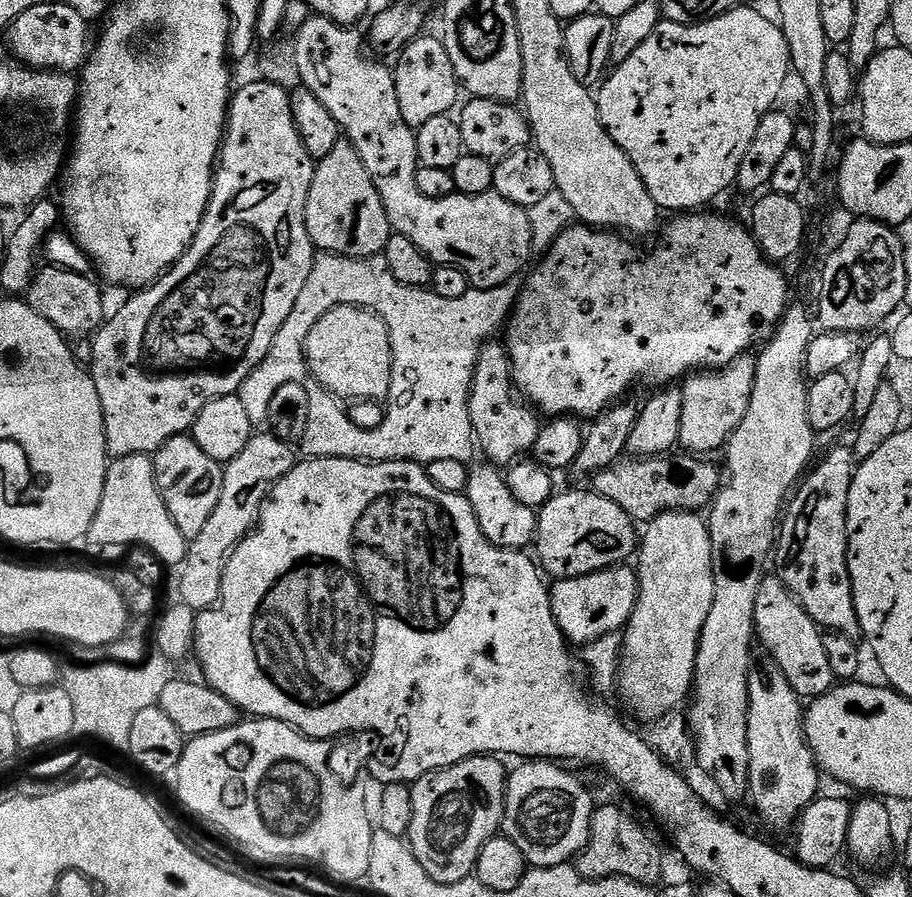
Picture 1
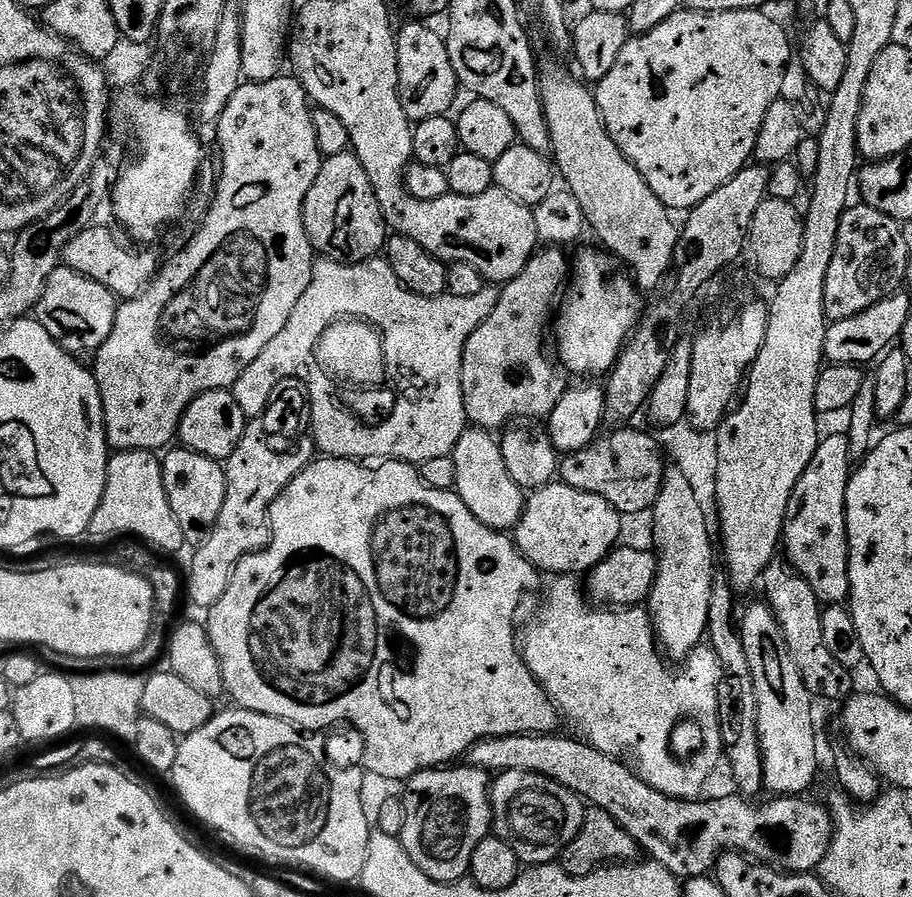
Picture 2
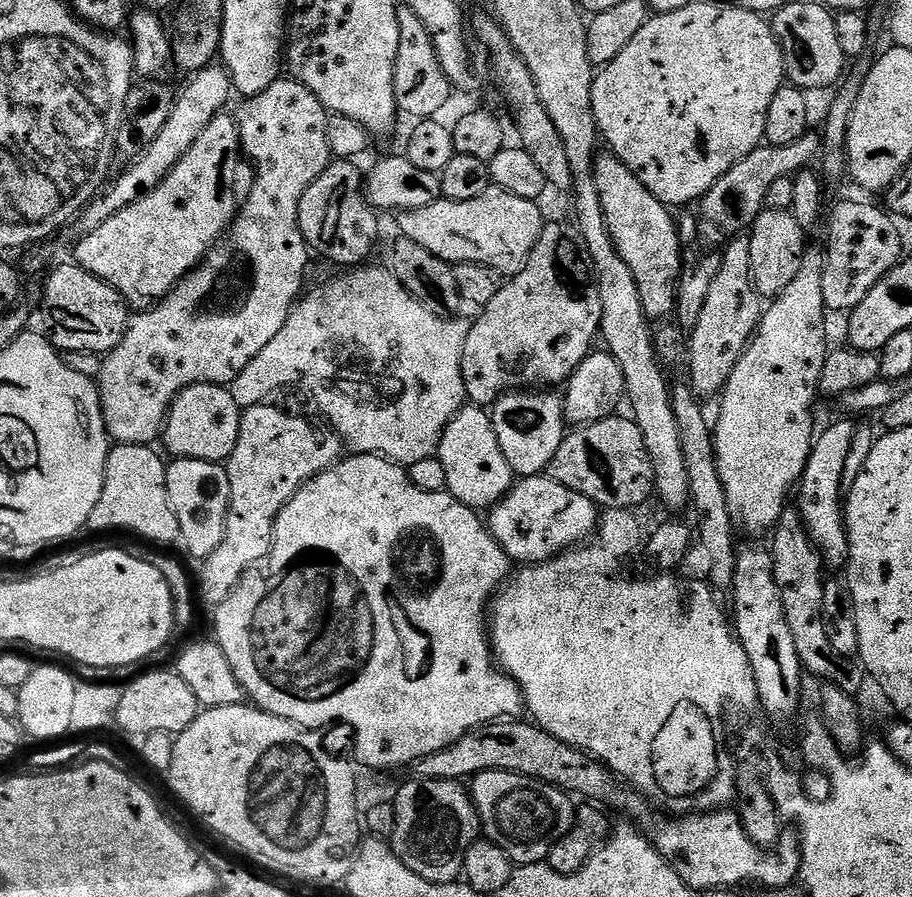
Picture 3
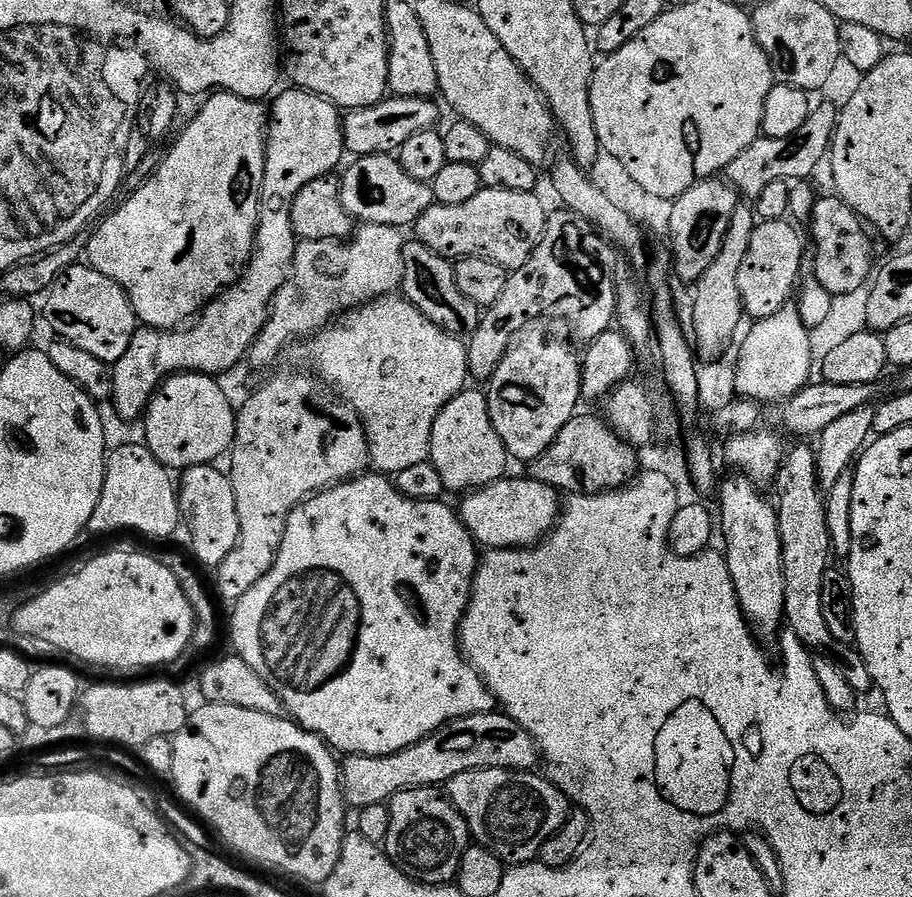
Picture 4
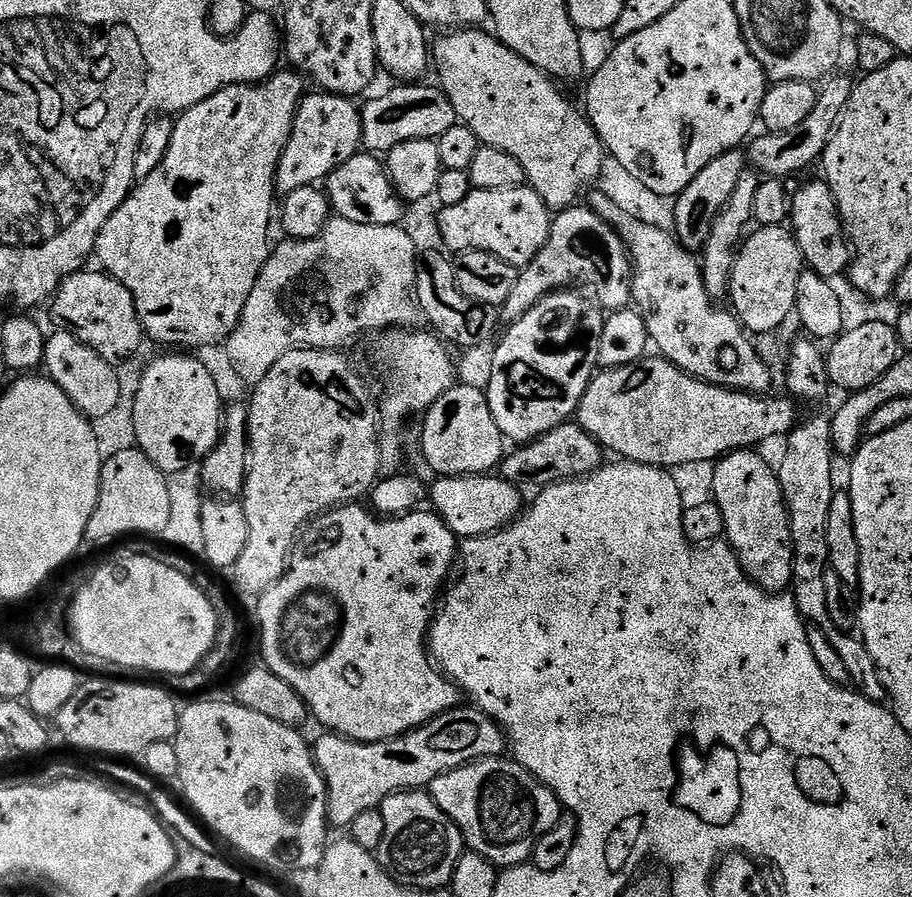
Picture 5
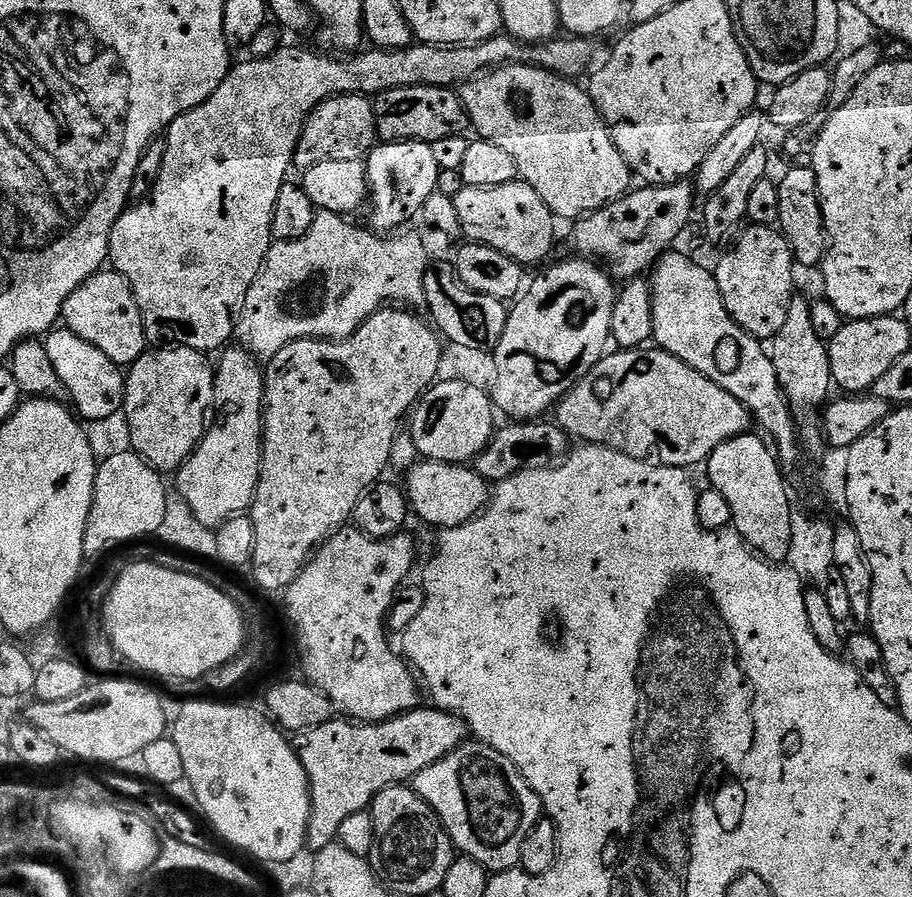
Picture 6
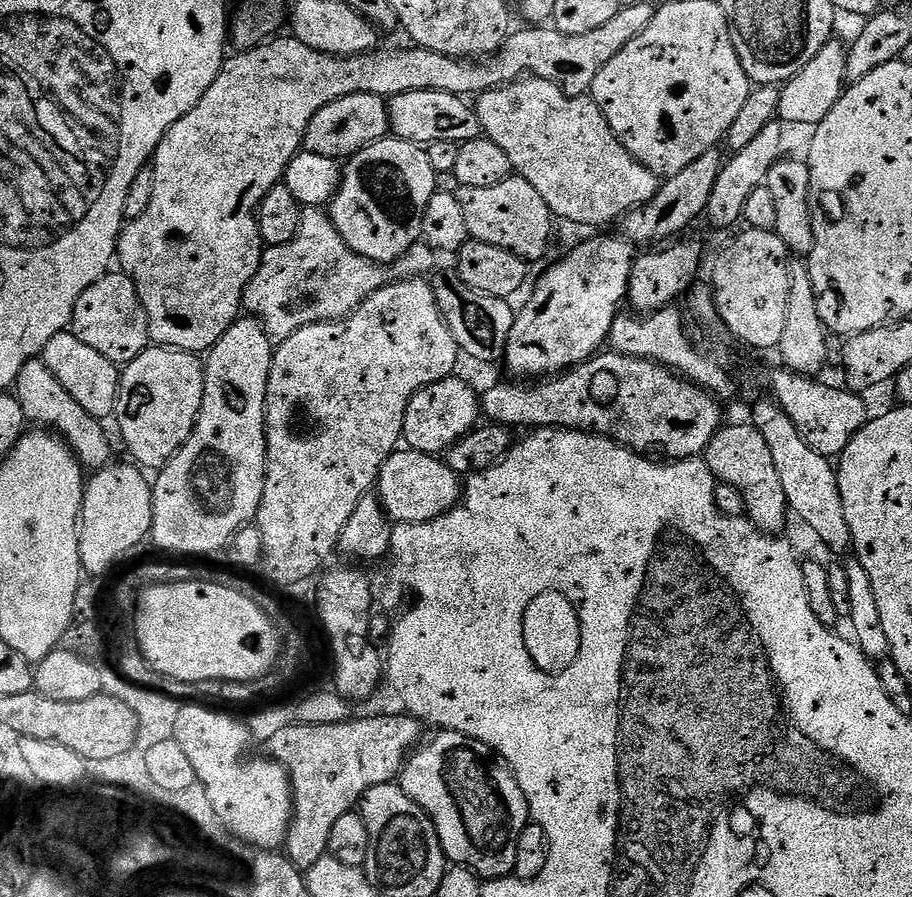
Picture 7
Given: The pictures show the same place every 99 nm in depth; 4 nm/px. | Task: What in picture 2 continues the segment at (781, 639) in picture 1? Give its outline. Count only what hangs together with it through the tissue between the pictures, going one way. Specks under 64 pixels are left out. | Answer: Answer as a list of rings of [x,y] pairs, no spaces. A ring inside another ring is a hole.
[[[777,558],[770,562],[770,566],[766,566],[762,577],[763,588],[763,599],[778,618],[778,626],[782,630],[782,638],[786,638],[790,658],[794,658],[794,666],[798,666],[798,674],[802,674],[802,682],[809,692],[819,699],[821,696],[824,700],[847,701],[854,692],[853,673],[830,655],[830,649],[822,639],[822,605],[814,590],[810,590],[810,582],[799,576],[787,559]]]

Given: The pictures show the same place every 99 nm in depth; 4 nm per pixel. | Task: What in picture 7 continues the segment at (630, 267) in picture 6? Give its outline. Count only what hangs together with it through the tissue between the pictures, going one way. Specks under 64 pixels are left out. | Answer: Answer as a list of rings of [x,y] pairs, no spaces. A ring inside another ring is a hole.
[[[713,150],[702,154],[702,158],[694,158],[686,170],[678,170],[678,174],[667,177],[657,187],[654,198],[646,202],[640,208],[633,208],[627,216],[623,217],[622,235],[624,239],[631,240],[633,245],[641,246],[660,246],[668,239],[667,236],[676,238],[679,232],[687,226],[691,220],[696,220],[705,215],[710,202],[710,193],[714,190],[714,182],[718,178],[722,167],[722,156],[719,151]]]

